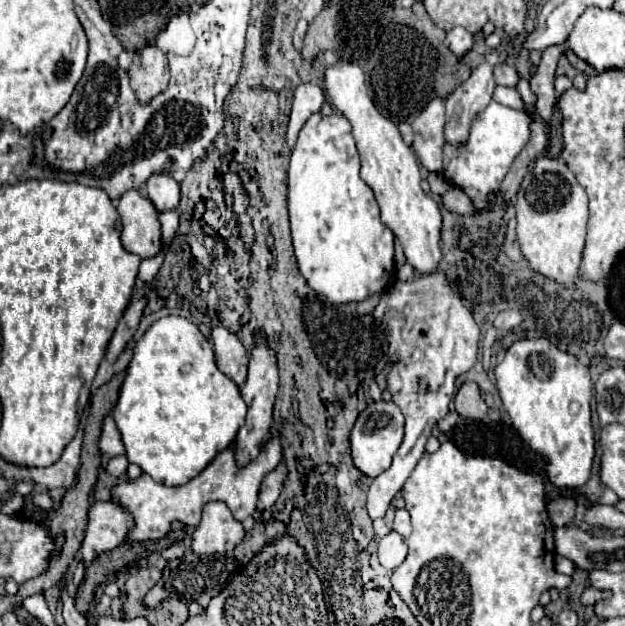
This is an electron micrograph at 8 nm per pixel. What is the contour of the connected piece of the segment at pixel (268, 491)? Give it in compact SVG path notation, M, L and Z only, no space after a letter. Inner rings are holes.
M277 466L271 474L265 476L263 484L261 484L261 492L259 492L259 510L265 510L269 506L273 506L281 494L281 482L285 482L285 466Z

